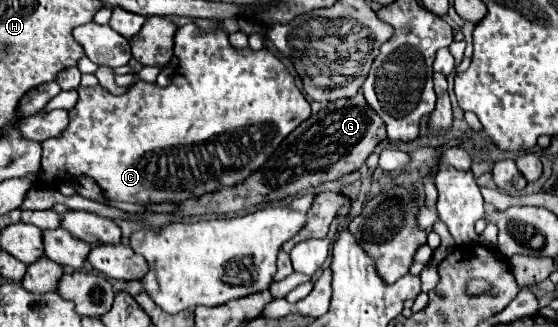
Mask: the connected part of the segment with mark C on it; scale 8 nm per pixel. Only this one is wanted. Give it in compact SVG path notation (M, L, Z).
M185 24L181 28L177 28L175 32L175 54L179 58L179 68L171 80L169 86L161 88L157 84L147 84L147 82L137 82L133 84L125 94L121 96L113 96L109 94L103 86L95 86L95 88L79 88L79 100L77 104L69 110L69 124L67 128L61 132L61 136L49 138L43 142L43 158L41 158L41 170L49 176L91 176L105 192L107 198L111 202L131 202L131 204L151 204L151 202L181 202L181 200L189 200L189 198L199 198L207 192L215 192L219 188L225 186L235 186L235 184L243 184L243 180L247 180L247 176L251 176L253 172L257 172L275 152L275 148L283 142L283 138L295 130L303 120L307 120L311 116L311 108L309 102L303 98L303 94L299 92L299 88L295 86L293 76L287 72L287 68L283 66L283 62L273 56L269 50L235 50L229 40L227 34L217 30L217 32L207 32L203 34L195 24Z

